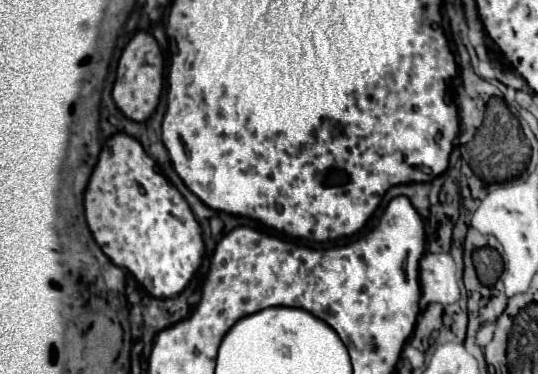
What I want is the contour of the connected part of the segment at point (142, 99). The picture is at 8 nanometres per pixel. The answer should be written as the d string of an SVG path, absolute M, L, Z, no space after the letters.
M137 32L131 38L131 42L125 46L125 50L119 58L119 66L117 66L113 100L119 106L119 110L135 122L145 122L153 114L153 110L159 104L159 96L161 96L161 88L163 88L163 68L149 64L151 62L149 58L163 58L161 48L149 32Z

